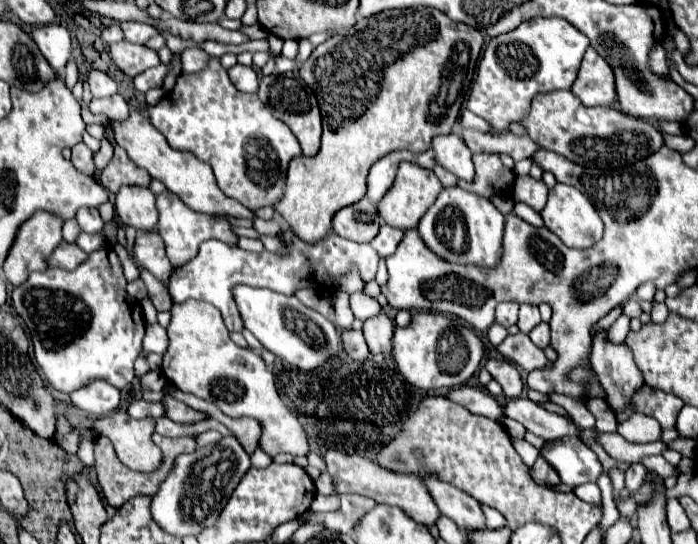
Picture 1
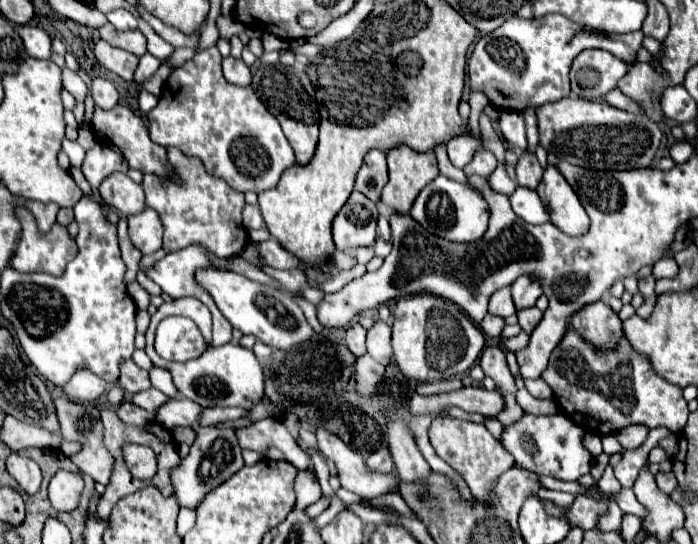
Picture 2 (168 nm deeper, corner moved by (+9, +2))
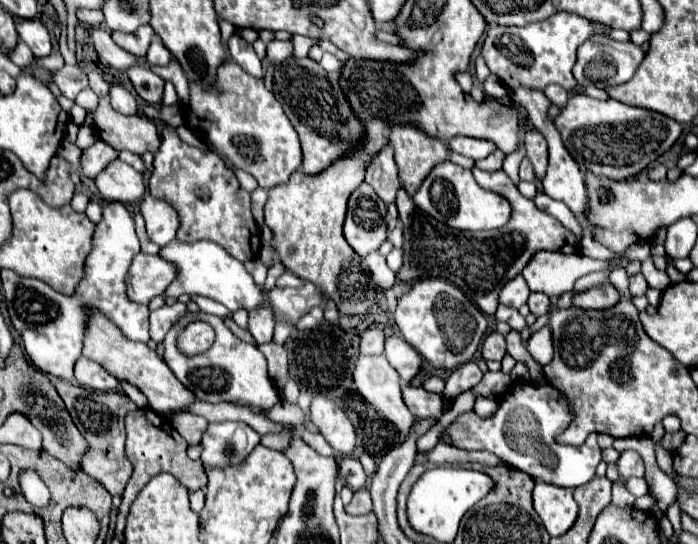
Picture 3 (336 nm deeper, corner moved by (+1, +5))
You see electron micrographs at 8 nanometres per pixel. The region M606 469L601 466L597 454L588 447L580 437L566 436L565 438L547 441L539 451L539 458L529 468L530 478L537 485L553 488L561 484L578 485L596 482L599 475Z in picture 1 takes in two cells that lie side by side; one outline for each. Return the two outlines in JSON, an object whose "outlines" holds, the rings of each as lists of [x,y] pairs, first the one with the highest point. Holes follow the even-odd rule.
{"outlines":[[[[566,436],[547,441],[540,449],[539,456],[553,467],[563,483],[574,487],[596,482],[606,470],[597,454],[580,437]]],[[[539,456],[539,458],[533,462],[532,467],[529,468],[529,475],[534,483],[548,488],[556,487],[562,482],[558,473],[555,472],[553,467],[550,467],[549,463],[546,463],[541,456]]]]}

